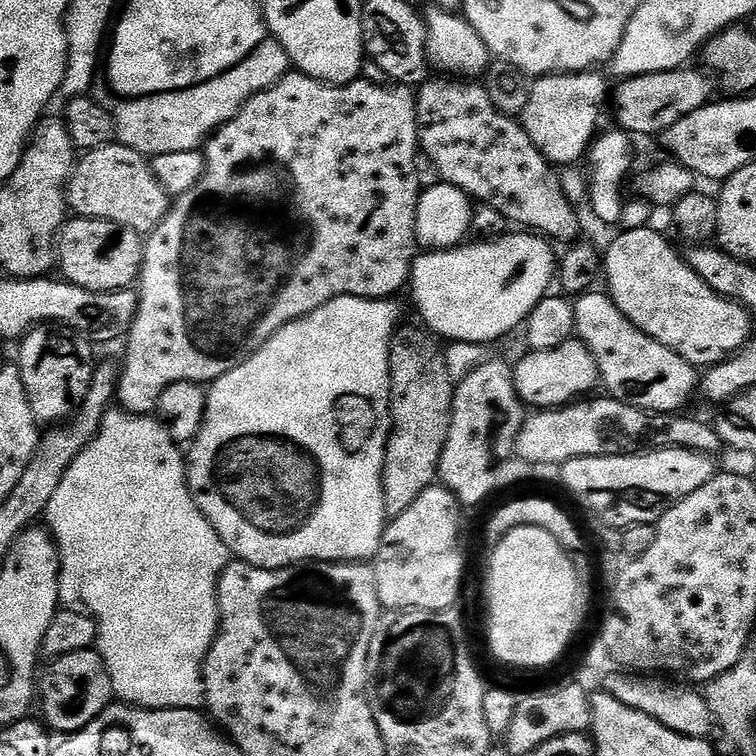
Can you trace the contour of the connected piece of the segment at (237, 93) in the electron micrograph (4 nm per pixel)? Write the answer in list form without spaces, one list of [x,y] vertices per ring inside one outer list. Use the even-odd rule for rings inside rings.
[[[265,38],[238,66],[226,70],[226,74],[218,74],[218,78],[210,78],[210,82],[166,94],[117,99],[117,104],[110,108],[117,141],[146,158],[197,151],[222,125],[230,122],[246,102],[262,94],[262,90],[270,90],[292,67],[292,59],[284,47],[274,39]]]

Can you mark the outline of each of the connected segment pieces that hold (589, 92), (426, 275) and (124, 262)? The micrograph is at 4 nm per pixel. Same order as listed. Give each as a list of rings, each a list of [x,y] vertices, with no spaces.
[[[599,71],[562,72],[555,76],[539,77],[529,87],[526,110],[522,123],[530,142],[553,166],[576,164],[587,157],[597,139],[596,127],[600,124],[600,111],[604,108],[604,95],[610,88],[604,85]]]
[[[528,230],[513,231],[501,236],[499,240],[472,243],[465,242],[455,248],[428,250],[417,255],[412,263],[410,289],[412,300],[421,318],[425,320],[423,323],[427,331],[448,342],[457,340],[488,346],[491,340],[500,340],[510,335],[516,327],[517,331],[527,321],[538,301],[549,295],[551,288],[548,287],[551,284],[553,287],[558,276],[558,256],[552,253],[553,245],[543,235]]]
[[[72,218],[61,228],[58,237],[58,272],[70,284],[95,292],[117,292],[132,288],[144,269],[144,246],[141,233],[105,220]]]

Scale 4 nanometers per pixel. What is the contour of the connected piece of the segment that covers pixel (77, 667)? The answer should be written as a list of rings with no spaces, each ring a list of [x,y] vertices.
[[[87,648],[74,654],[57,656],[51,661],[48,673],[43,673],[38,688],[38,700],[44,703],[42,720],[53,733],[71,734],[81,732],[90,722],[94,722],[113,703],[112,679],[106,670],[106,662],[100,653]]]

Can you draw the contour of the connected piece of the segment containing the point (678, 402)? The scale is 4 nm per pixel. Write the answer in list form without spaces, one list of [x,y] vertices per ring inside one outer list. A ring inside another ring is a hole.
[[[600,290],[575,297],[575,335],[594,354],[607,395],[645,412],[675,412],[698,392],[697,365],[686,362],[674,350],[662,346],[630,323],[612,297]]]

